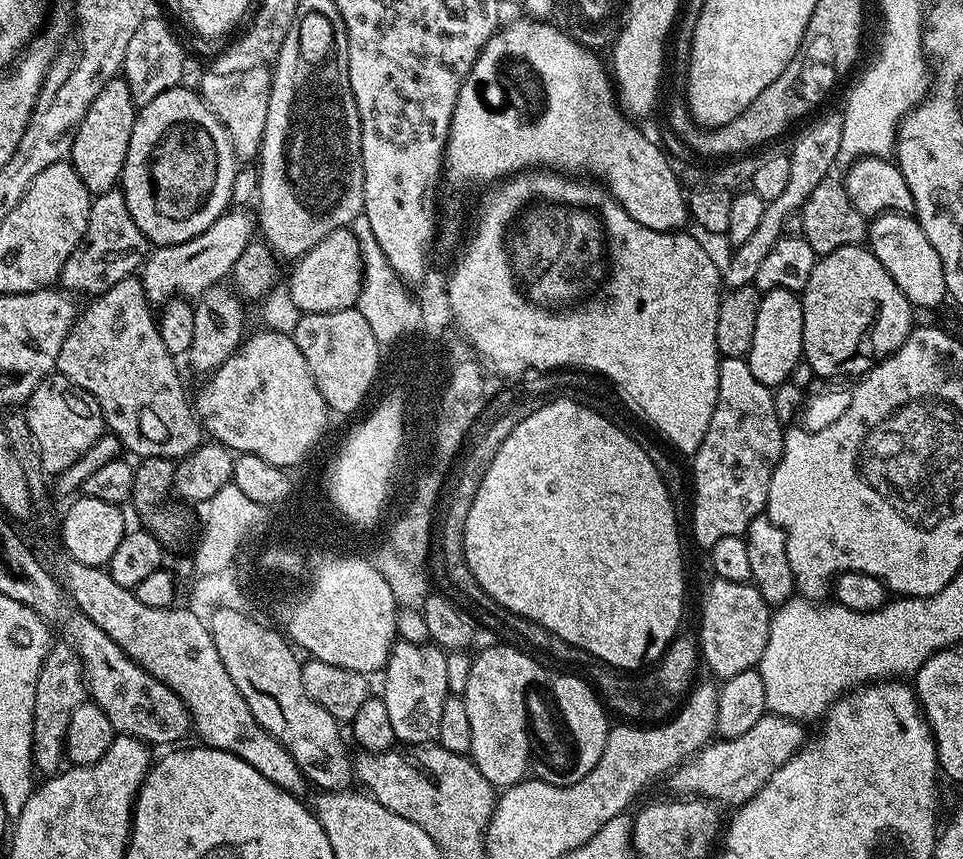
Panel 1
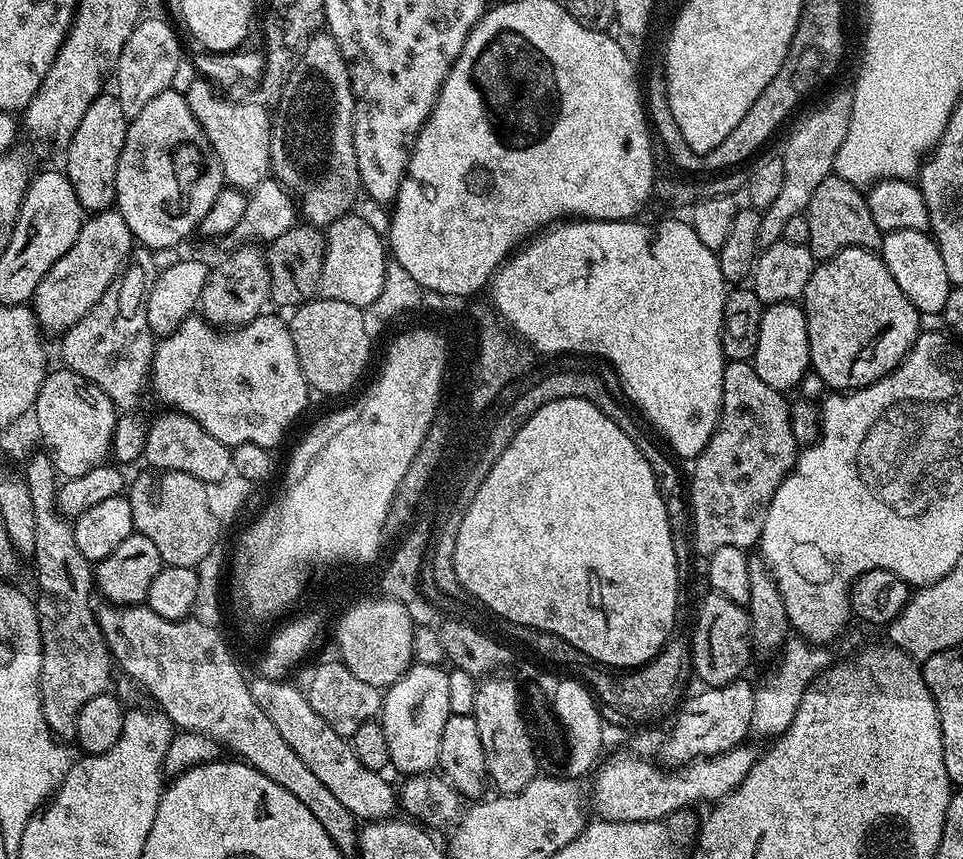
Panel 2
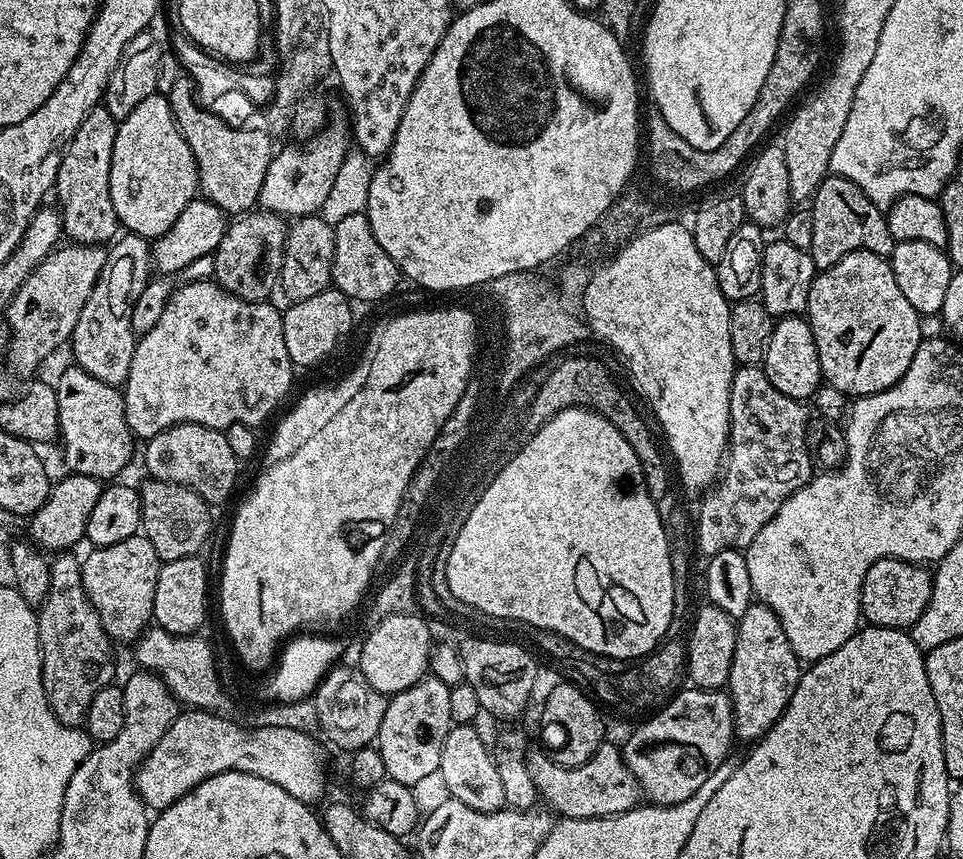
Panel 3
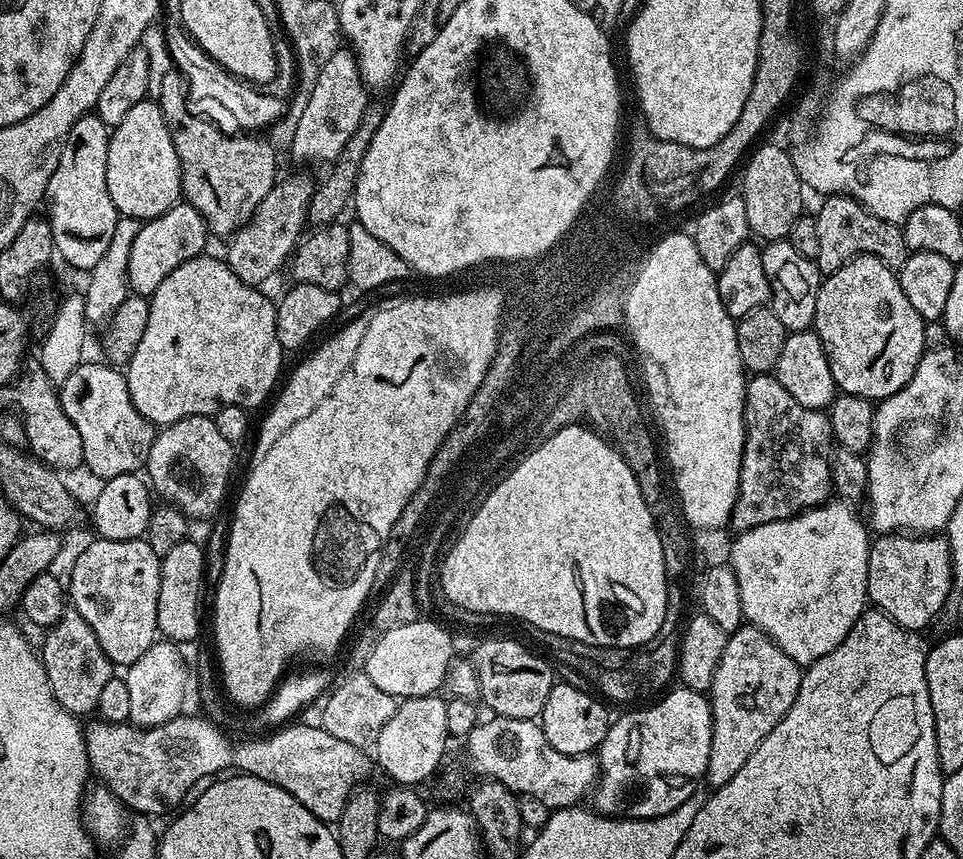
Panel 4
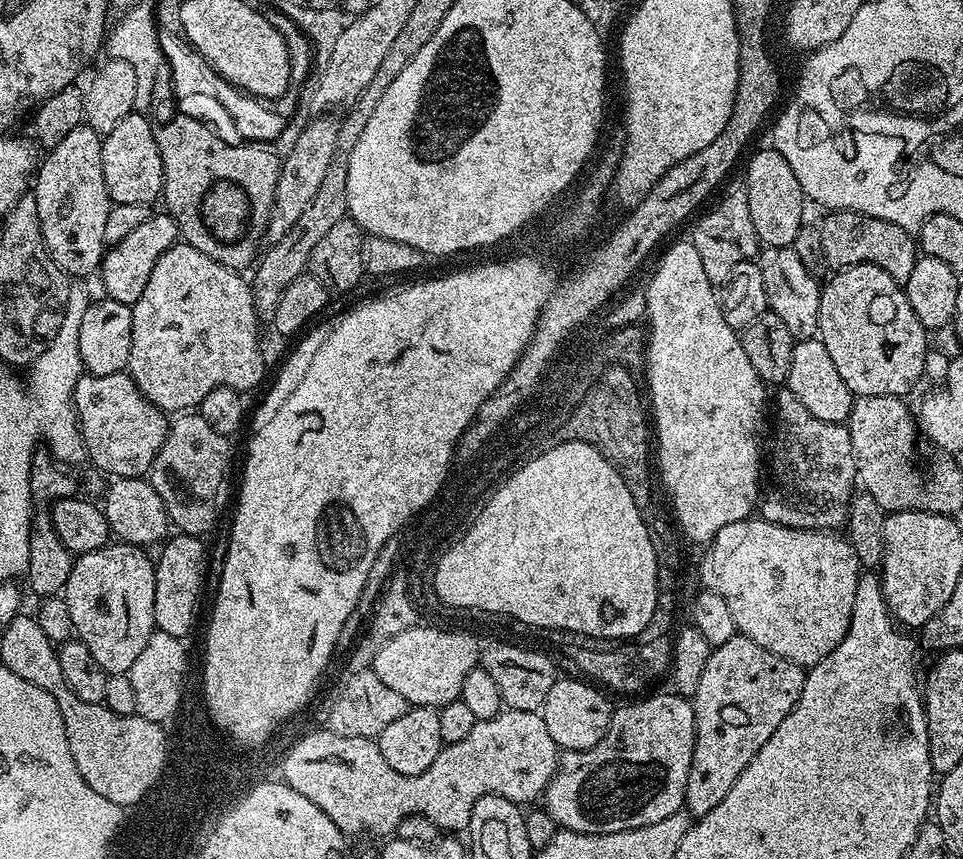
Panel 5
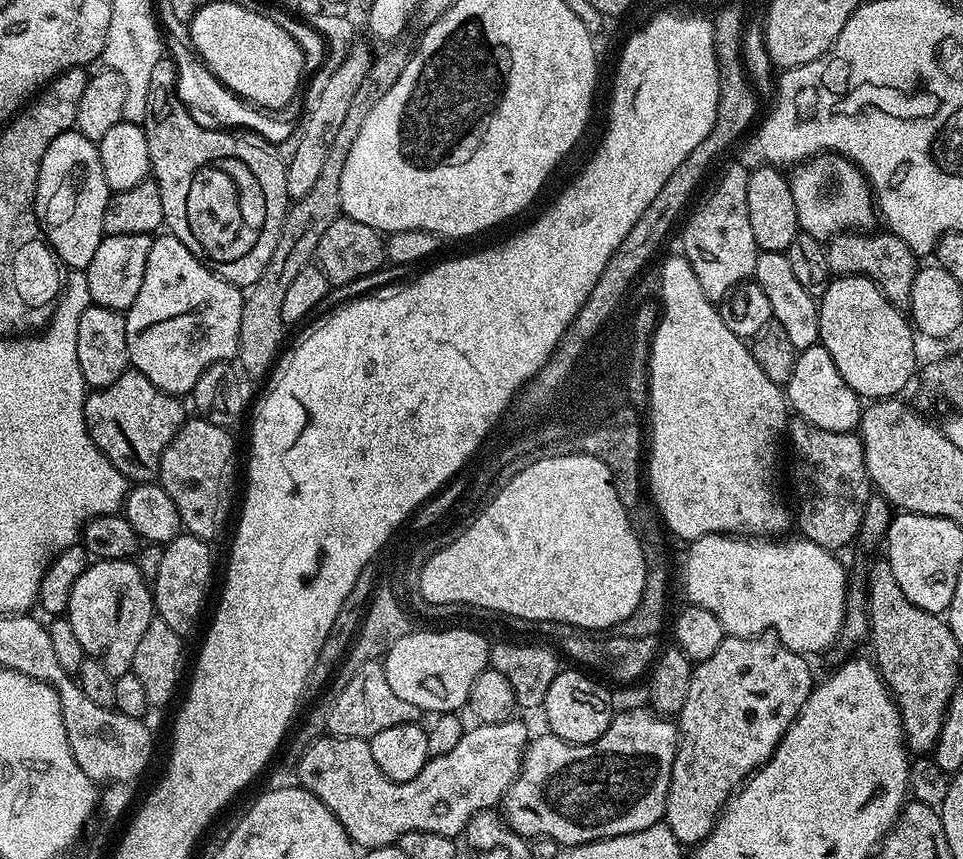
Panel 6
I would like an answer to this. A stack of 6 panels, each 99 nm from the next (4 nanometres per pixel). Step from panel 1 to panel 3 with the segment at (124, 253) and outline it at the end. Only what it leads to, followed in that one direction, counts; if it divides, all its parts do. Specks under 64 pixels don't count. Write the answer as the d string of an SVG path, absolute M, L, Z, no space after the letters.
M68 242L53 250L22 282L6 313L9 335L6 367L13 377L34 375L47 356L71 341L74 326L78 326L78 314L82 314L82 306L86 306L86 298L90 298L90 290L94 290L107 257L107 247Z

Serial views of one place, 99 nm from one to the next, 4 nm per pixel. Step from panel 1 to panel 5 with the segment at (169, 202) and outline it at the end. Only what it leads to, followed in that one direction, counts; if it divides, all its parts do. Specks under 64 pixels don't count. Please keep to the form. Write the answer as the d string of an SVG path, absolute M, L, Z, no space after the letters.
M133 110L129 116L122 118L110 134L102 137L102 178L106 178L106 190L108 199L113 204L125 204L126 202L138 202L151 205L152 199L159 197L164 190L164 171L162 170L162 154L158 154L158 142L154 142L154 130L152 121L145 113Z

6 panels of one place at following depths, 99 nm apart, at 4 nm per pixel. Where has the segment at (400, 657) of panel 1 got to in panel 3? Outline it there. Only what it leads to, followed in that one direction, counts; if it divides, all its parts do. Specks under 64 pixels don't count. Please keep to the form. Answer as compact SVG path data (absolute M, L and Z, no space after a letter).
M430 674L414 686L395 693L386 706L386 718L378 730L374 744L380 749L387 779L417 786L427 776L435 777L440 770L442 742L452 729L450 718L450 685L438 682Z

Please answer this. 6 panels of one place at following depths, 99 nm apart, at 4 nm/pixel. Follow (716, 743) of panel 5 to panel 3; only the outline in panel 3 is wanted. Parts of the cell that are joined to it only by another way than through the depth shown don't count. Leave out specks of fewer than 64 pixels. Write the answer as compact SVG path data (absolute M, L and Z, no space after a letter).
M753 602L736 625L734 662L726 685L726 692L732 699L737 741L755 742L775 726L798 686L801 671L802 661L794 654L778 614L764 604Z

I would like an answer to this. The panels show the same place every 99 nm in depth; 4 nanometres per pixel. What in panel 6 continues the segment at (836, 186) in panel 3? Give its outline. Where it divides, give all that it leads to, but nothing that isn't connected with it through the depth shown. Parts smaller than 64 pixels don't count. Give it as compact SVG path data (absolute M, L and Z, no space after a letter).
M887 230L840 232L827 241L828 265L836 276L865 276L880 287L891 304L907 305L918 271L918 258L902 238Z

